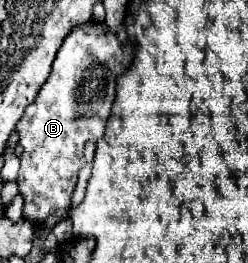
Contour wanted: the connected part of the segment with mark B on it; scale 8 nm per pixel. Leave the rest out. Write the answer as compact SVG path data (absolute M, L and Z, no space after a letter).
M103 22L73 28L57 52L51 76L17 122L19 146L23 148L17 178L19 192L25 198L23 216L33 220L39 232L49 214L71 206L77 174L85 166L83 148L89 140L97 142L103 136L115 100L115 80L129 68L133 54L133 44L127 42L121 46L117 36Z

